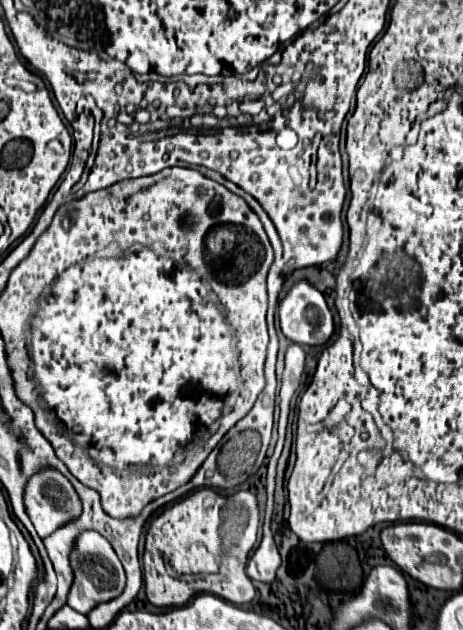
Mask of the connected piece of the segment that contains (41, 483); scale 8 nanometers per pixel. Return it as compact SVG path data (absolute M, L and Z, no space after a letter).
M43 469L39 473L35 473L29 483L27 483L27 491L25 491L25 507L27 507L27 515L31 517L31 523L37 531L37 535L41 539L49 537L51 533L55 533L59 527L75 521L81 515L81 499L75 493L73 485L55 469Z

